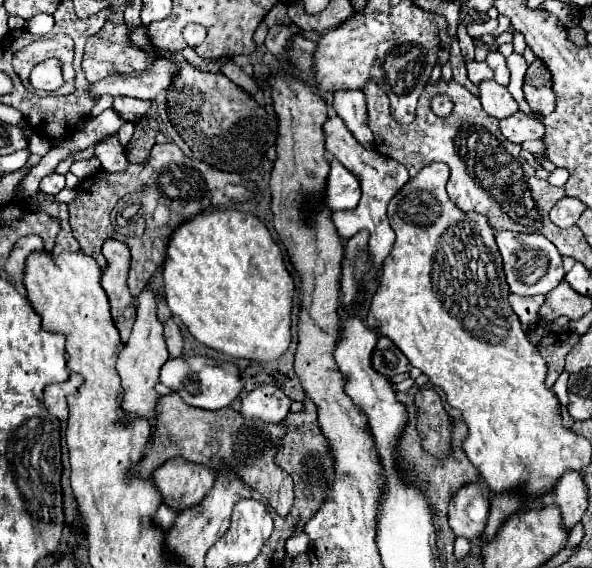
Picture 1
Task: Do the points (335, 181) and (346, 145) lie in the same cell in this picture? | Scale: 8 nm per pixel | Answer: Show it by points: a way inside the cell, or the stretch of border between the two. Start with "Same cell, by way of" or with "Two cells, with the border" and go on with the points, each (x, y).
Two cells, with the border (329, 157), (337, 158), (341, 165), (344, 165), (356, 176), (361, 192), (361, 198), (356, 209), (332, 213)

